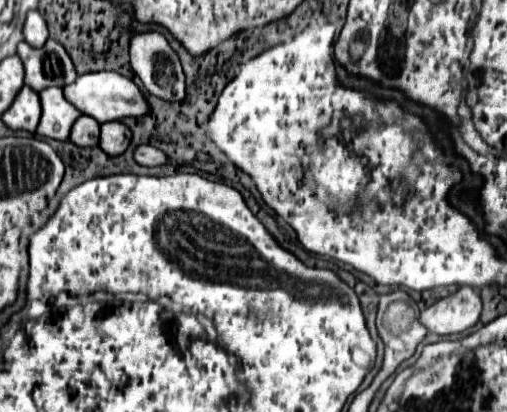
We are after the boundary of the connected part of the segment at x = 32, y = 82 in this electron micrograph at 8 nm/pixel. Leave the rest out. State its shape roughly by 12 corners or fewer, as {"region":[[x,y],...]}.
{"region":[[51,38],[41,48],[19,42],[25,84],[63,88],[77,76]]}

